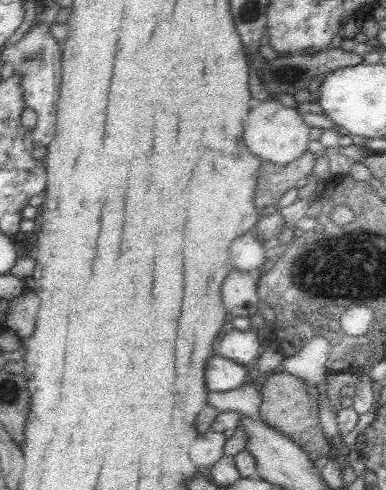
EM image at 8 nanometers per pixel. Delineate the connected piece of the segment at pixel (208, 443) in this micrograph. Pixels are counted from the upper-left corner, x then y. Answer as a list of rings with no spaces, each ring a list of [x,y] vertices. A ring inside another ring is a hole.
[[[209,430],[204,434],[199,434],[190,446],[190,461],[192,461],[199,470],[203,467],[210,468],[223,457],[225,442],[226,438],[223,432]]]

